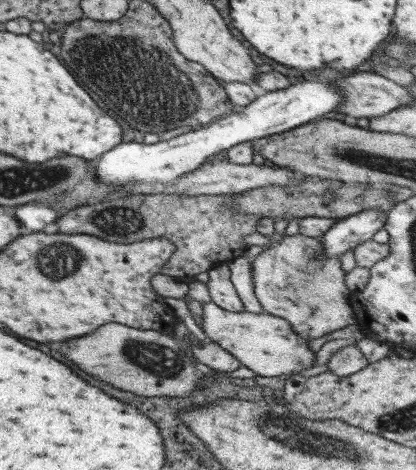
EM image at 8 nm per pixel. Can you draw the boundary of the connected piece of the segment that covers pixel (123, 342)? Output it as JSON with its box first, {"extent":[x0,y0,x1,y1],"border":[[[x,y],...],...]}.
{"extent":[60,323,200,397],"border":[[[120,323],[104,324],[88,336],[66,340],[60,352],[94,378],[138,396],[188,397],[196,391],[200,378],[183,342],[153,329],[142,330]]]}

